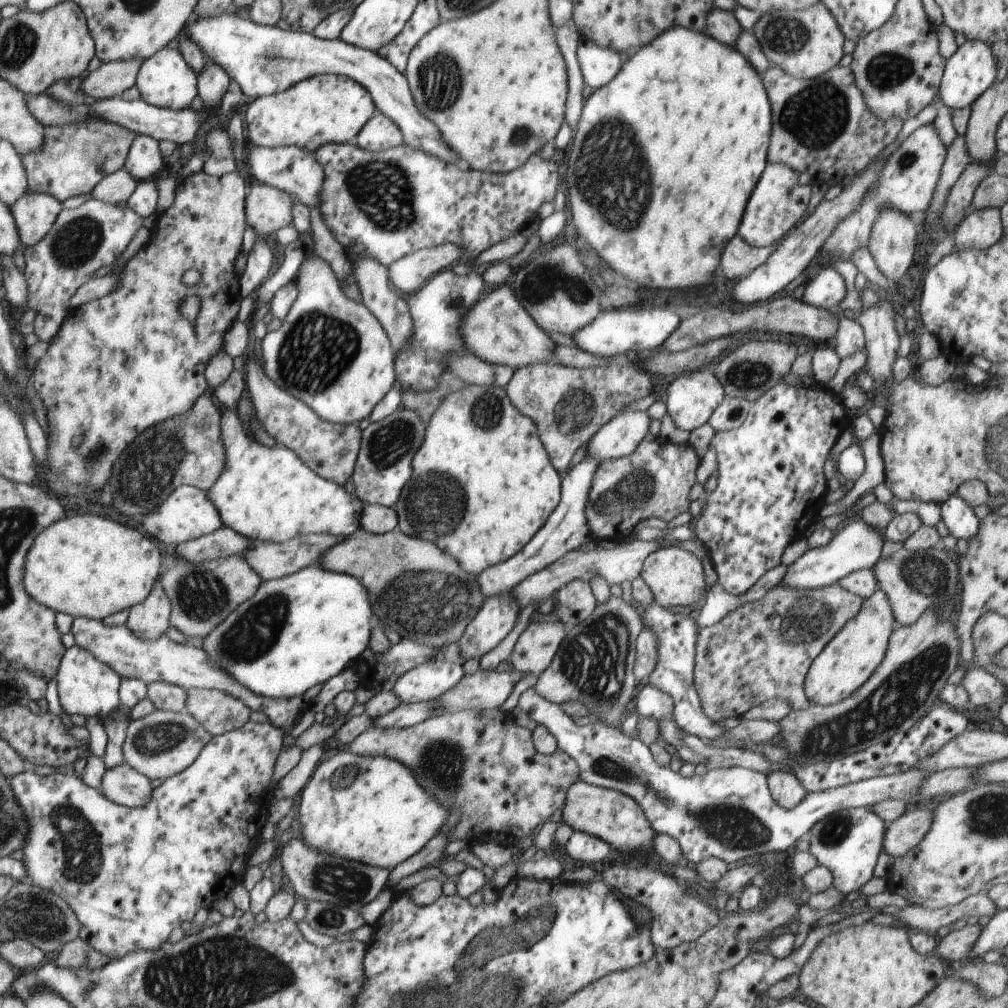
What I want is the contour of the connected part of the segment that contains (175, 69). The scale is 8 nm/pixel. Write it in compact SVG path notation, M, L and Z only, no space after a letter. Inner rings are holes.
M171 46L164 47L144 60L136 86L144 102L170 110L187 109L196 98L196 94L199 94L196 92L196 71L192 66L188 66L182 54Z

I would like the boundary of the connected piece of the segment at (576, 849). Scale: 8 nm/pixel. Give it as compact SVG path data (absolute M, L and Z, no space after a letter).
M574 831L565 844L565 850L574 860L580 862L605 862L610 859L612 846L591 834Z

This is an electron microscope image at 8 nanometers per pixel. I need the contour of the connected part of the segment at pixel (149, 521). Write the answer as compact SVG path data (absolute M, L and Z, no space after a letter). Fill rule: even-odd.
M182 485L171 493L171 496L162 505L146 514L142 518L142 525L148 534L159 538L160 542L177 546L200 536L214 533L223 526L223 519L207 491L198 490L195 486Z

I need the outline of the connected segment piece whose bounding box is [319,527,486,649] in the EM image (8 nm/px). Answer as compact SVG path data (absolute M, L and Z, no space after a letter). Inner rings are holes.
M398 527L384 534L372 534L360 528L351 535L346 536L344 542L340 542L340 544L336 544L334 548L326 550L326 552L320 556L319 564L326 570L332 570L332 572L348 574L354 576L354 578L358 578L358 580L362 582L362 586L368 588L368 596L370 596L370 602L372 602L372 612L374 612L377 621L381 621L385 625L390 626L402 639L420 643L422 646L428 648L437 649L445 644L457 643L458 640L464 636L464 630L466 630L467 624L472 622L472 618L478 614L478 611L482 608L483 602L486 599L484 594L480 592L480 586L478 586L478 575L464 572L464 570L460 568L460 564L456 562L456 558L452 558L450 554L440 552L440 548L438 548L434 542L408 536L408 534L404 534Z

